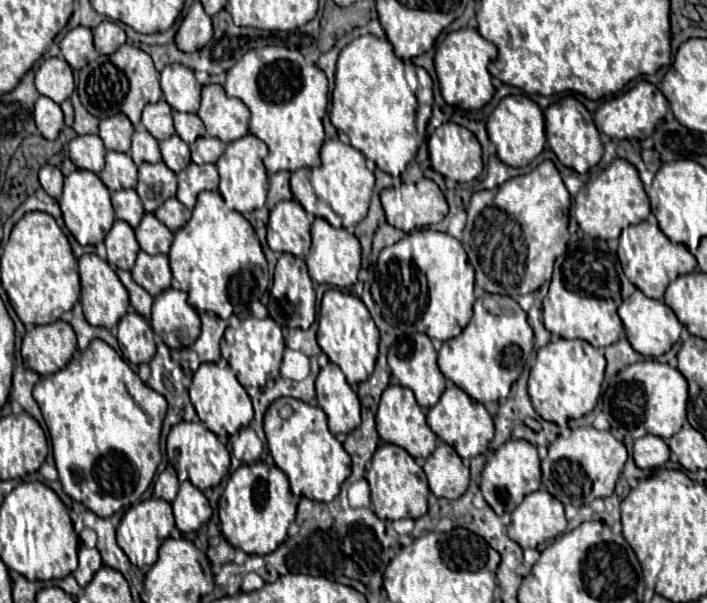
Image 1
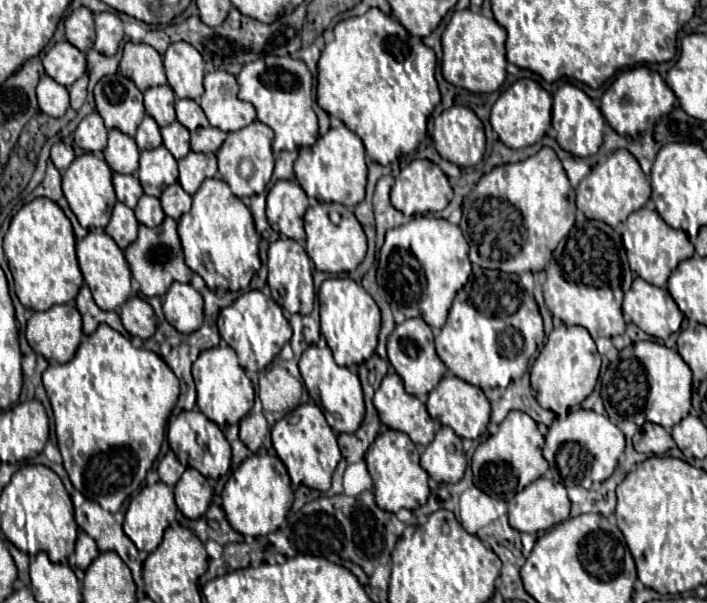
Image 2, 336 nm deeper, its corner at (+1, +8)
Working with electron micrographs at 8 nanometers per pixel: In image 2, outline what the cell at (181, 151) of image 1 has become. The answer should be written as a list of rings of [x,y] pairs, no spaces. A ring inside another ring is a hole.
[[[179,122],[169,124],[167,128],[161,128],[161,136],[163,136],[163,146],[179,160],[183,156],[187,156],[189,148],[189,130],[185,126],[181,126]]]

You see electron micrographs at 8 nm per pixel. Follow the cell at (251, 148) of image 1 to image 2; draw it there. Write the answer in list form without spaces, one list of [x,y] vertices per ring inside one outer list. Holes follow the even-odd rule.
[[[259,120],[251,122],[249,126],[241,128],[241,130],[237,130],[237,132],[229,132],[229,134],[227,134],[223,146],[217,150],[217,160],[219,160],[219,174],[221,174],[221,178],[231,186],[231,190],[233,190],[235,196],[243,198],[243,196],[253,196],[253,194],[265,192],[265,186],[267,186],[267,182],[269,182],[269,178],[271,178],[273,174],[273,164],[275,164],[271,145],[272,140],[273,130],[271,130],[267,124],[259,122]],[[243,158],[249,158],[249,160],[253,162],[253,166],[255,166],[255,172],[253,172],[253,176],[249,176],[249,178],[243,178],[243,176],[237,172],[237,166],[239,166],[239,162],[241,162]]]

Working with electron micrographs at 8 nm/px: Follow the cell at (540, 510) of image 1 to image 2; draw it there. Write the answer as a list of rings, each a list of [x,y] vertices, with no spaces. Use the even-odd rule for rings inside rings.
[[[549,478],[531,482],[507,505],[509,524],[519,532],[529,534],[537,534],[563,522],[571,508],[565,486]]]

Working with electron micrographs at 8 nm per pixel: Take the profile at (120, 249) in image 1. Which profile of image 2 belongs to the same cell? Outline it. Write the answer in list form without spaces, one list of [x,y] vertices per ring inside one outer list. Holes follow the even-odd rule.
[[[117,202],[111,214],[111,222],[107,224],[105,232],[115,240],[119,248],[127,248],[137,238],[139,222],[131,208],[127,208],[123,202]]]

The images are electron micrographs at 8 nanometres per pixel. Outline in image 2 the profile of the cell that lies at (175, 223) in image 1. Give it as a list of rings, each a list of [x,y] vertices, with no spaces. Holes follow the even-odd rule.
[[[179,184],[167,186],[159,200],[161,200],[163,212],[175,220],[179,220],[185,212],[191,210],[191,196]]]

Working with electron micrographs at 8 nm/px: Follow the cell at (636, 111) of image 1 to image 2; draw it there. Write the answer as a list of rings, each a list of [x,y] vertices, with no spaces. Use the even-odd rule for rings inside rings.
[[[637,66],[633,70],[621,72],[613,80],[613,84],[605,90],[601,98],[601,112],[619,134],[635,139],[641,136],[641,133],[652,130],[661,117],[669,114],[673,104],[675,104],[673,91],[669,90],[660,74],[645,66]]]

